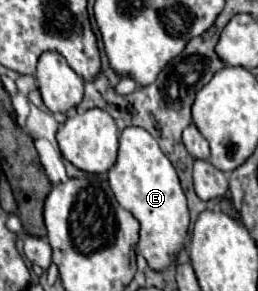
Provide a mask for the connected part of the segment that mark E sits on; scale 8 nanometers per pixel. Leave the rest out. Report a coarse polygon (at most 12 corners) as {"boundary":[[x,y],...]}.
{"boundary":[[145,128],[119,134],[109,170],[139,220],[137,248],[163,270],[187,240],[187,200]]}

